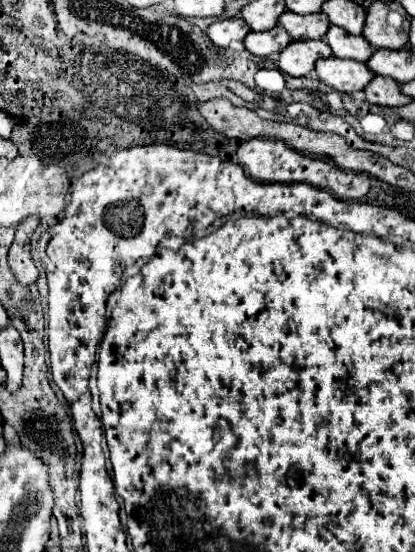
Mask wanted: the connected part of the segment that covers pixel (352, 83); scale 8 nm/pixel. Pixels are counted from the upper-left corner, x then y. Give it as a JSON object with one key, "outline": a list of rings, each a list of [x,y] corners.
{"outline":[[[328,57],[328,59],[320,59],[316,61],[316,75],[318,79],[340,91],[340,93],[354,93],[354,91],[362,91],[370,81],[372,81],[372,73],[366,67],[366,63],[360,61],[346,61],[346,59],[338,59],[338,57]]]}

